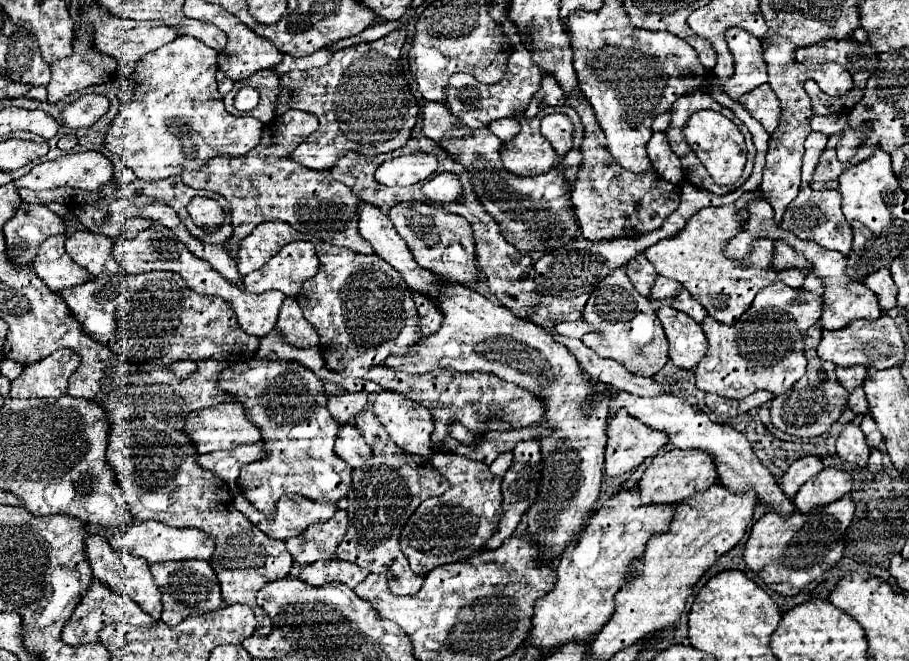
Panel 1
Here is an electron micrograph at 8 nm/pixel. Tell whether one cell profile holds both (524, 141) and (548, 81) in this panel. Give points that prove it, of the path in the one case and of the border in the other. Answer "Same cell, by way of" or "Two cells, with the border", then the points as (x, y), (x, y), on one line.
Two cells, with the border (524, 113), (525, 118), (531, 119), (537, 116), (537, 114), (541, 110), (547, 109), (548, 107), (552, 108), (553, 106), (562, 106), (567, 104)

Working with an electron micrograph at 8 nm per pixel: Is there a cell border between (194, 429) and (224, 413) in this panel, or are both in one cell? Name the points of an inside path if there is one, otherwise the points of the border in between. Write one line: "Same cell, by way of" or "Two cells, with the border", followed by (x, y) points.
Same cell, by way of (209, 420)

